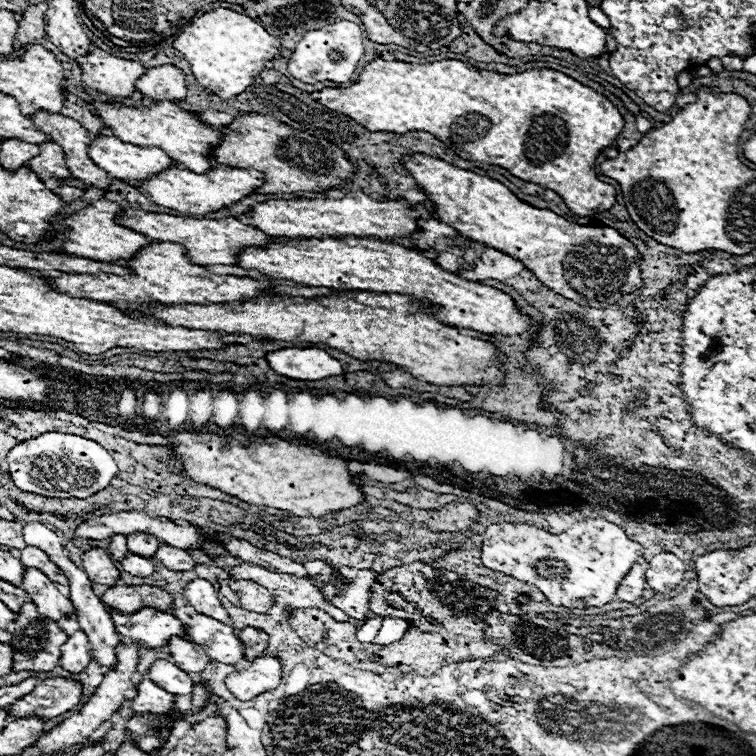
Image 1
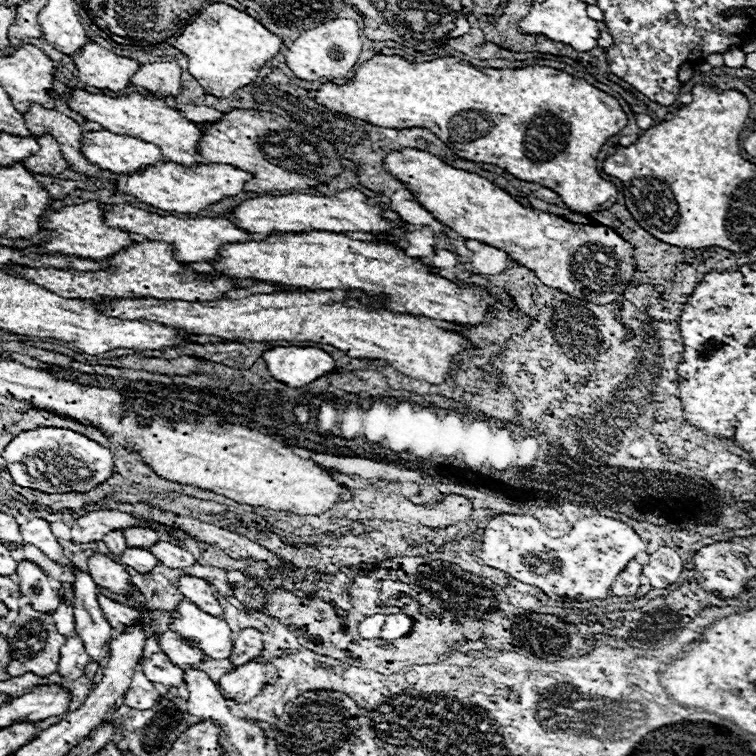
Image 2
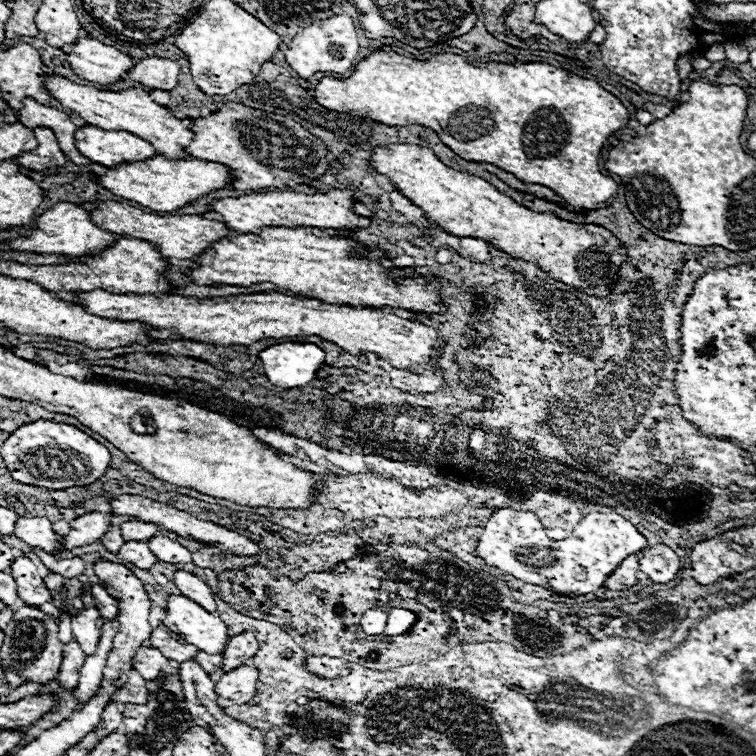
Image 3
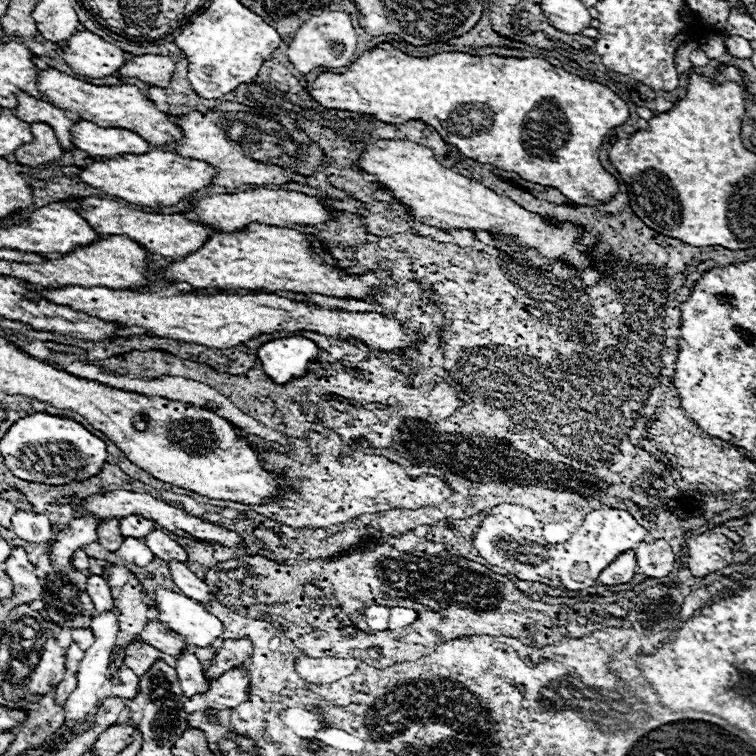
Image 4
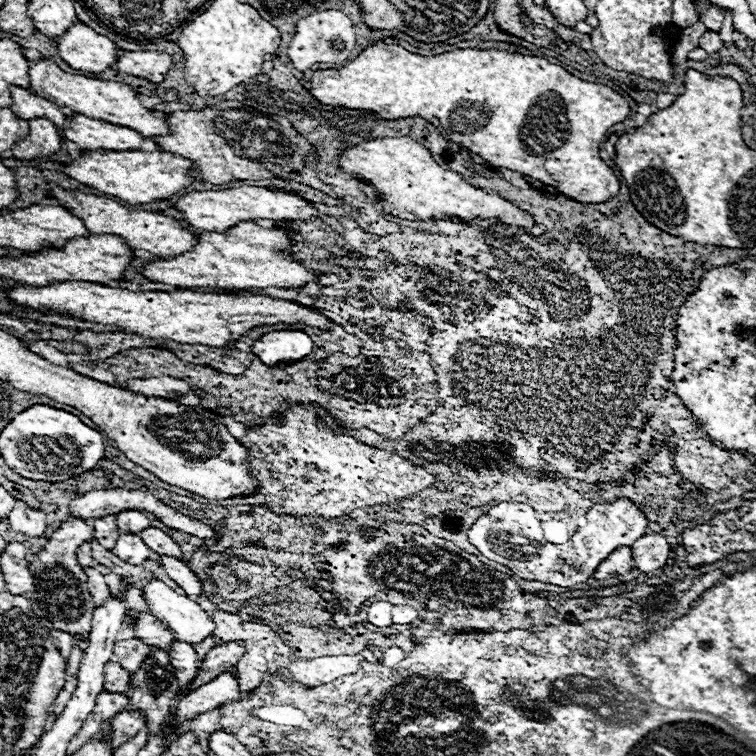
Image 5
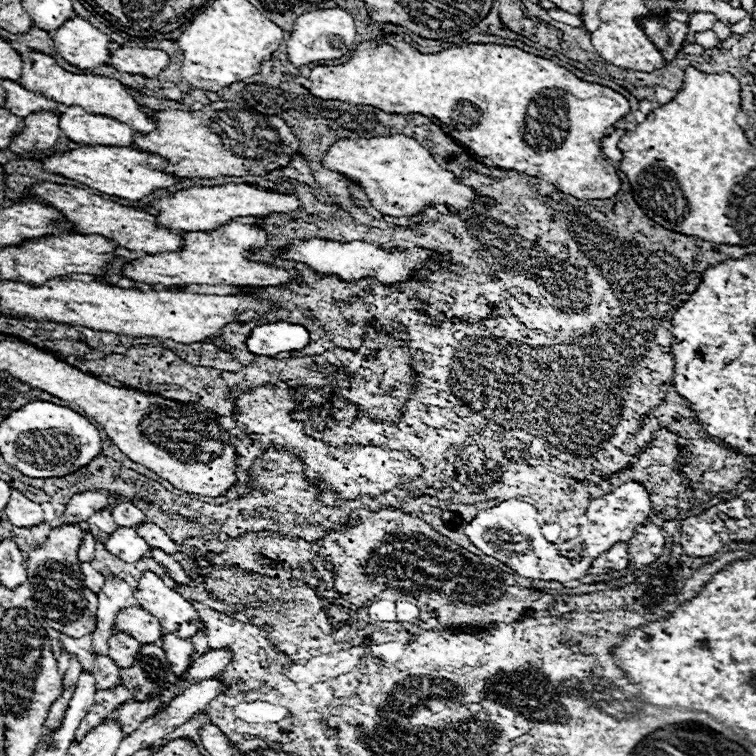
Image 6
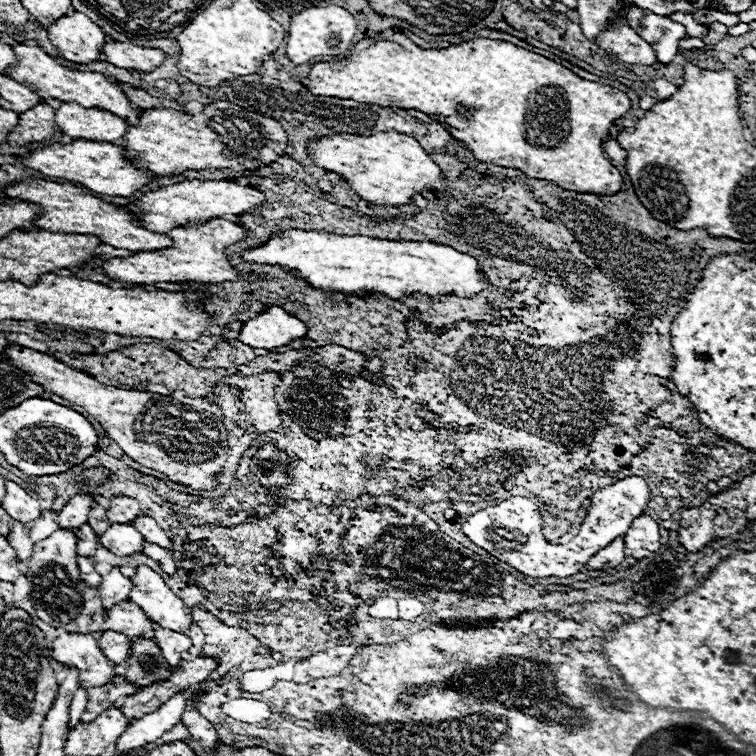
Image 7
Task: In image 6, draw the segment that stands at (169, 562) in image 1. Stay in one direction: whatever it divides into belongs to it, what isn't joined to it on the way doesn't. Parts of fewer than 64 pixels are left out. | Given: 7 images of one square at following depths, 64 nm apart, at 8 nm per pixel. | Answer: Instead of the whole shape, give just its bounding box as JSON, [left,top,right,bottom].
[136,522,176,552]

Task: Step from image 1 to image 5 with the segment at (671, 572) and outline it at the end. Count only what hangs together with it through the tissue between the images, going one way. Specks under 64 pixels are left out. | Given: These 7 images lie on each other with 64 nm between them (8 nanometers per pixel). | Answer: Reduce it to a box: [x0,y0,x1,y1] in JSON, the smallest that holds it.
[630,532,670,572]

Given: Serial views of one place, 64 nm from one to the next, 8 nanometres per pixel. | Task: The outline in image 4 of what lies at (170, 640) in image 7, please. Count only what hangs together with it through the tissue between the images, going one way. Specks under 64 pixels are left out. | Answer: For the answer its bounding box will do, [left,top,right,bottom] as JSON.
[176,648,210,698]

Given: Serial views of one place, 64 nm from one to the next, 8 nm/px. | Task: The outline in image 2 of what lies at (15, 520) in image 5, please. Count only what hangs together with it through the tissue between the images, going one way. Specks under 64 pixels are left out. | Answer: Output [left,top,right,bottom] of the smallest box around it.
[20,518,70,564]

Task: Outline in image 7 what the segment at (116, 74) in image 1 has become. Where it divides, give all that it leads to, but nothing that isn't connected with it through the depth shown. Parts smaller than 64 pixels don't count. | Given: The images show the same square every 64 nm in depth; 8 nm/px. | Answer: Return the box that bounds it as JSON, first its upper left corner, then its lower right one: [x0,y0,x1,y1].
[48,12,106,64]

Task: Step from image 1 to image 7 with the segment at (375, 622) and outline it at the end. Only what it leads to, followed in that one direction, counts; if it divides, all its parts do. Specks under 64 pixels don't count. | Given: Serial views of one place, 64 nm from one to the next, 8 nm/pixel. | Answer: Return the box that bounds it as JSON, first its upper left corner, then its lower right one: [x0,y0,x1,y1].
[368,596,398,620]

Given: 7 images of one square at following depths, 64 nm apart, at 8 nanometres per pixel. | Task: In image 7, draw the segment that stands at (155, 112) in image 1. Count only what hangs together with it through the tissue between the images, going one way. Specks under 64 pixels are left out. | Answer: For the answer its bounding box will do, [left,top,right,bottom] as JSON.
[10,42,140,124]

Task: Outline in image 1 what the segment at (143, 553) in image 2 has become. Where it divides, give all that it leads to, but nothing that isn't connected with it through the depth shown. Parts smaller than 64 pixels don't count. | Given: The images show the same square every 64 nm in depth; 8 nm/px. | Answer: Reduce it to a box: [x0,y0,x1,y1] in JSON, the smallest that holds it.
[120,552,154,578]

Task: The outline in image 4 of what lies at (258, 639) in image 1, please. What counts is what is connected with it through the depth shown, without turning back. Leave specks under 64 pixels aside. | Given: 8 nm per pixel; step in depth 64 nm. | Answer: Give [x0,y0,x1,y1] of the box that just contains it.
[204,638,252,680]

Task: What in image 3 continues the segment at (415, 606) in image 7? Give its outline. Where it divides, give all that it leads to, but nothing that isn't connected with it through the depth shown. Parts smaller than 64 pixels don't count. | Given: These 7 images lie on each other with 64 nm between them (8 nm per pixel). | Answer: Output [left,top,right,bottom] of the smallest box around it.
[384,608,416,636]

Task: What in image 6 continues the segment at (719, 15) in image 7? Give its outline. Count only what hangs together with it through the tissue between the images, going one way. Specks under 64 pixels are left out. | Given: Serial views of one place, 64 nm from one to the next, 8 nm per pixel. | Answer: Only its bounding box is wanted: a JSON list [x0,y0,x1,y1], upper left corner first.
[684,12,718,46]

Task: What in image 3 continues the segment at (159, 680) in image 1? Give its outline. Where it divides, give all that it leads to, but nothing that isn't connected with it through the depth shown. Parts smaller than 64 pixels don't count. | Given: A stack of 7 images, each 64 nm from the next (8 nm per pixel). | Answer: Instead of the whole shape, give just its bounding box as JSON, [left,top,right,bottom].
[132,646,178,680]

